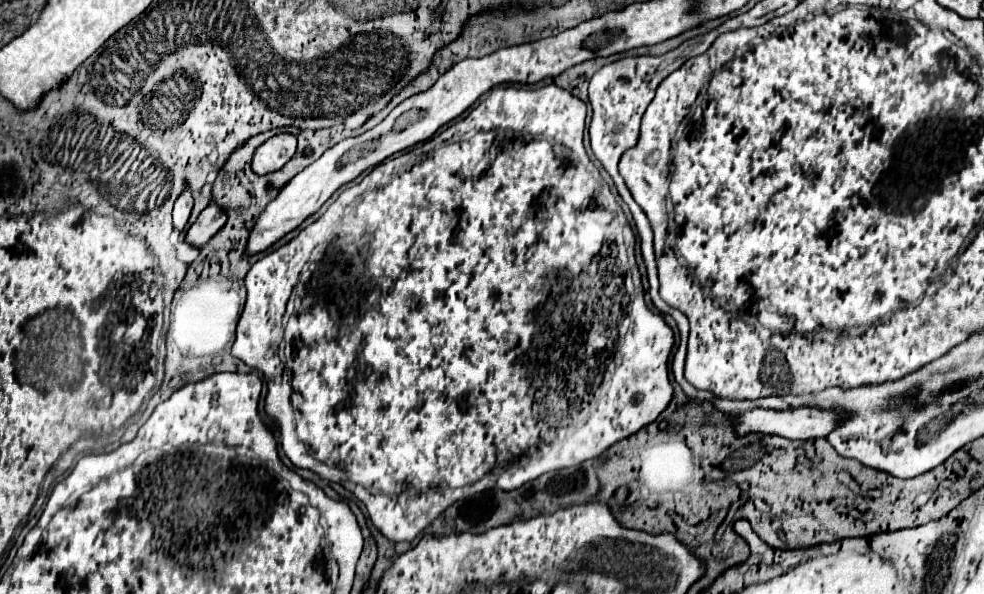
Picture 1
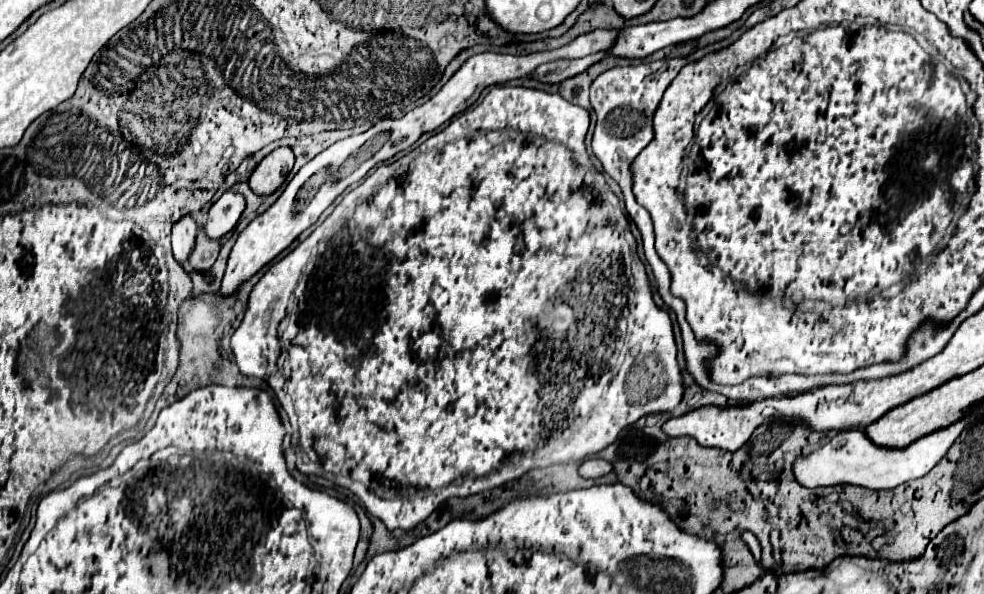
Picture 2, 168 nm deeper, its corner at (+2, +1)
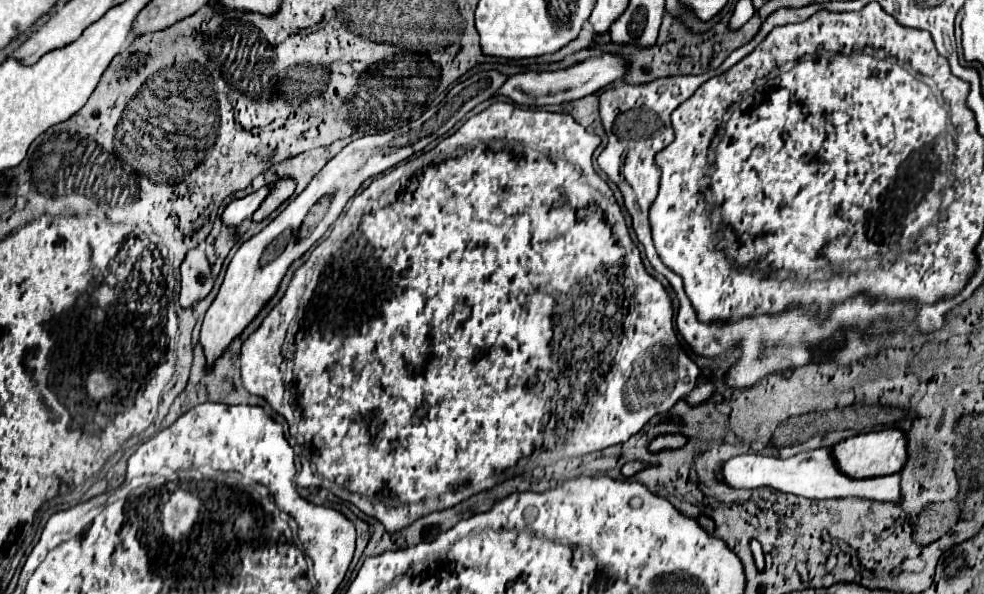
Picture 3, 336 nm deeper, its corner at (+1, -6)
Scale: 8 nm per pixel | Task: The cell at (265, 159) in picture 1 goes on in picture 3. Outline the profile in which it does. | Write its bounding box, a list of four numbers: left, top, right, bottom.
[252,178,296,222]

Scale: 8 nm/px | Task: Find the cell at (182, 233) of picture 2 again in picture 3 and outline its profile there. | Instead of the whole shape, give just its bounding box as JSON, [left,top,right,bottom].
[180,248,214,308]

